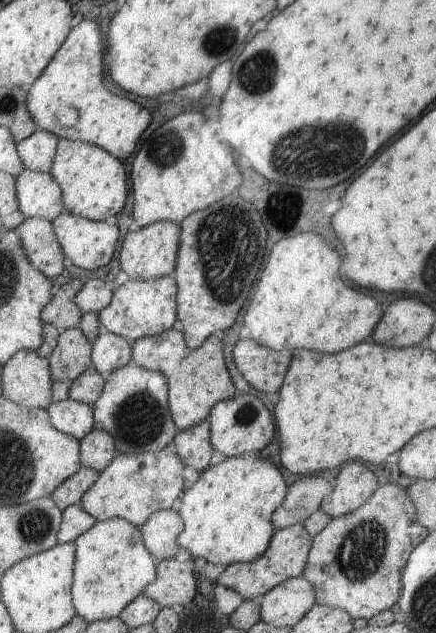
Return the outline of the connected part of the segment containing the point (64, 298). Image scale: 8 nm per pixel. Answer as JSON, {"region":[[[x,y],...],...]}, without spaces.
{"region":[[[80,280],[60,282],[59,289],[40,312],[40,321],[43,324],[53,325],[59,332],[76,327],[82,313],[74,298],[82,284]]]}

